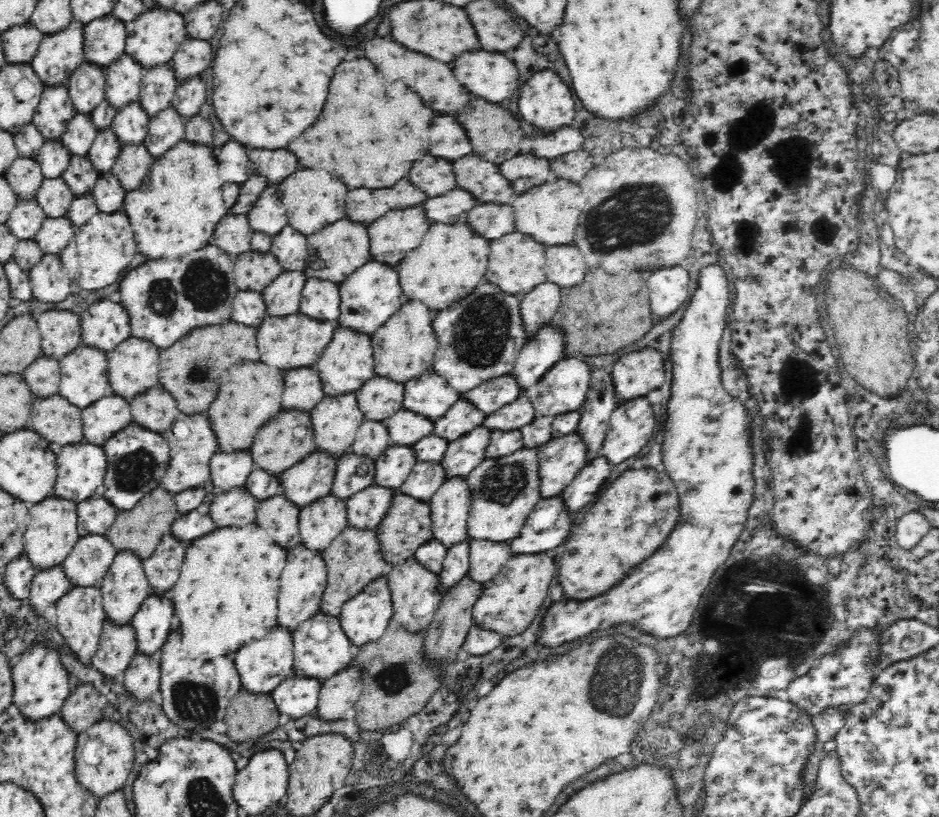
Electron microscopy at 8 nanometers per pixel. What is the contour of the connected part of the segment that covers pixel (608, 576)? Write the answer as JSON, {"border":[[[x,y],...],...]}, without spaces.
{"border":[[[652,468],[624,472],[602,492],[600,500],[588,508],[578,528],[564,544],[558,568],[564,598],[590,600],[606,594],[667,541],[680,518],[678,488],[664,469],[662,472]]]}

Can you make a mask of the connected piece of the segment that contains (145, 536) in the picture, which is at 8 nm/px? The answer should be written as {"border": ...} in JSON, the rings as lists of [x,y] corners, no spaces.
{"border":[[[159,487],[152,494],[148,494],[132,512],[119,512],[112,528],[104,537],[112,543],[117,553],[129,552],[140,560],[148,560],[154,556],[162,537],[171,533],[173,523],[180,517],[173,495]]]}

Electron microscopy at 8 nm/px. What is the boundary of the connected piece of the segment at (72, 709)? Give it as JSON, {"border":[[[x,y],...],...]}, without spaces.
{"border":[[[82,685],[75,693],[69,695],[59,715],[68,729],[78,736],[86,732],[93,724],[103,719],[102,711],[97,706],[98,693],[92,685]]]}

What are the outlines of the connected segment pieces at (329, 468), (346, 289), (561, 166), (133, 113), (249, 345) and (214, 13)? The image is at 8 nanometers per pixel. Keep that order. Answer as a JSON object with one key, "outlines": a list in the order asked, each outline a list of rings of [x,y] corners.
{"outlines":[[[[316,452],[280,474],[284,496],[298,508],[304,508],[310,502],[328,496],[336,461],[328,455]]],[[[368,262],[355,270],[344,282],[339,283],[339,293],[341,304],[338,327],[350,328],[360,334],[374,334],[402,306],[398,274],[380,262]]],[[[575,151],[555,158],[550,162],[554,179],[564,179],[571,183],[580,183],[593,167],[593,157],[588,152]]],[[[133,102],[117,111],[111,129],[120,146],[142,145],[148,136],[149,118],[139,102]]],[[[230,321],[221,325],[194,329],[188,338],[181,338],[167,349],[159,351],[159,384],[178,402],[184,414],[198,414],[208,410],[218,392],[218,376],[238,360],[260,360],[256,346],[257,327]]],[[[208,2],[206,6],[200,6],[200,10],[194,10],[192,14],[184,17],[187,29],[187,37],[194,40],[198,38],[214,38],[214,34],[218,32],[220,24],[222,24],[222,6]]]]}

